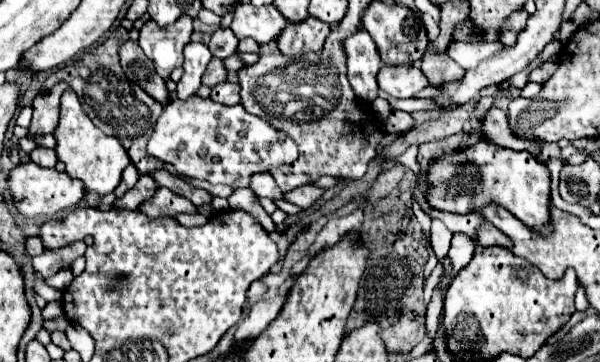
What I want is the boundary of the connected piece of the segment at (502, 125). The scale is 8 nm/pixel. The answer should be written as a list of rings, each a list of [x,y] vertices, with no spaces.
[[[492,106],[484,118],[482,118],[482,132],[488,140],[492,140],[494,144],[500,144],[504,148],[512,148],[512,150],[528,150],[534,156],[538,156],[538,146],[534,142],[524,142],[520,138],[516,138],[512,134],[512,130],[508,130],[508,120],[506,120],[506,112],[502,112],[500,108]]]

